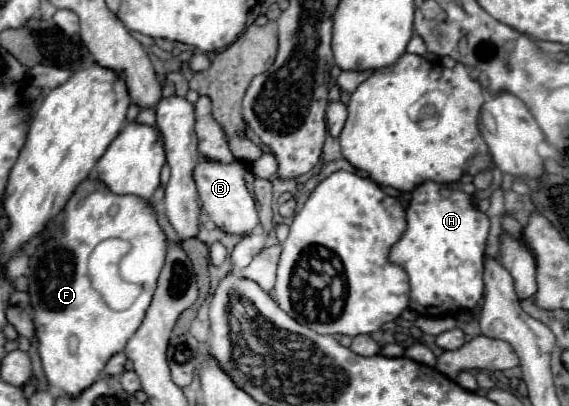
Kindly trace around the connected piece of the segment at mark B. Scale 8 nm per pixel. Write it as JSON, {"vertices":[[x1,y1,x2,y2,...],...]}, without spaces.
{"vertices":[[200,159,200,163,194,169,194,179,204,211,210,215,210,219,216,223,218,229,230,235,248,235,258,227,256,203,250,191,246,189,244,173,246,173,246,165,240,161,208,163,206,159]]}

